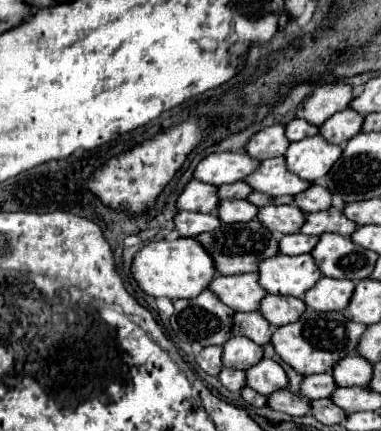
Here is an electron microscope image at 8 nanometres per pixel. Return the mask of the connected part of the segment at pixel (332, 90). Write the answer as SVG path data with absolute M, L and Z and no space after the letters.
M328 83L314 89L296 109L296 117L308 123L322 125L334 113L346 109L352 101L352 87L348 83Z

